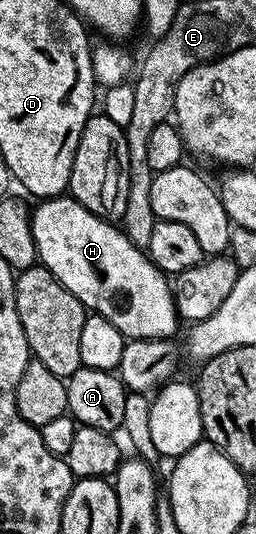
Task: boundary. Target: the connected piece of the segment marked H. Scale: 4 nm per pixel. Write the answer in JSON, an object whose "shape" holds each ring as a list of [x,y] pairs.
{"shape":[[[71,195],[49,197],[37,205],[40,206],[33,208],[31,214],[39,264],[50,270],[58,283],[62,283],[66,291],[70,291],[84,304],[85,310],[91,311],[95,316],[110,319],[110,323],[114,323],[114,327],[118,327],[118,331],[122,331],[126,339],[158,340],[177,336],[178,314],[173,286],[164,272],[148,257],[147,252],[139,249],[129,239],[123,228],[94,215]]]}

